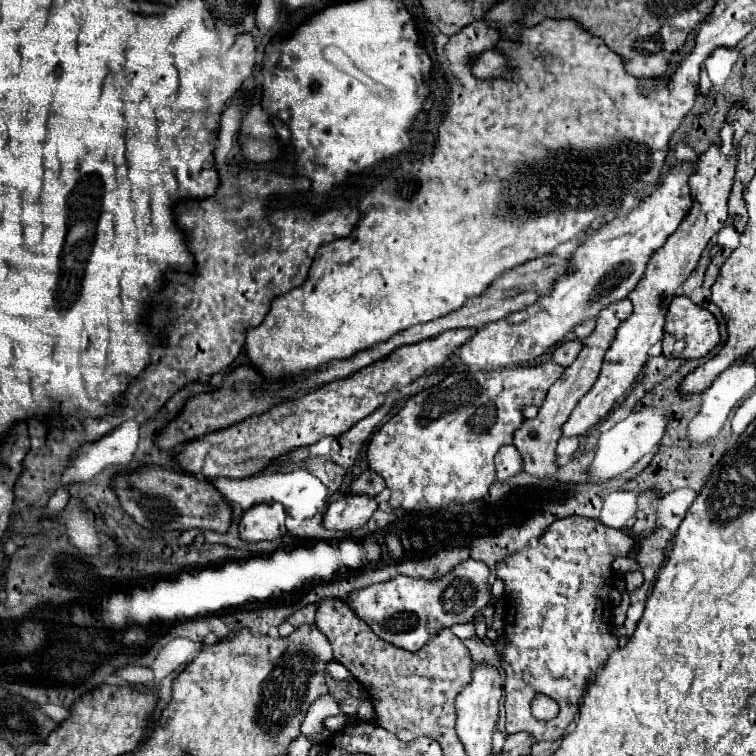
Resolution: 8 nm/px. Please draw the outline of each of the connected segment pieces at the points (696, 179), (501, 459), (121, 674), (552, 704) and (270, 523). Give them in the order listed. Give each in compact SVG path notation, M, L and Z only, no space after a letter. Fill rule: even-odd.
M712 145L696 163L696 173L690 177L690 189L694 205L690 213L684 217L680 227L668 237L664 247L660 247L646 265L646 275L638 283L638 287L628 295L628 299L634 305L632 315L620 323L616 339L612 347L608 349L602 371L592 385L592 389L578 401L574 407L570 419L562 427L562 435L566 437L580 437L588 429L592 429L600 419L604 419L610 409L628 393L632 383L636 381L638 373L642 371L644 363L648 361L650 347L662 339L662 327L668 311L670 299L674 299L678 287L688 279L688 275L698 267L700 255L704 247L708 245L710 237L718 233L726 221L726 201L732 189L732 177L734 177L734 165L736 165L736 153L722 155L720 145Z
M514 445L500 447L500 451L494 457L494 463L496 463L496 477L498 477L498 481L510 479L512 475L516 475L522 469L522 457L516 451Z
M137 665L118 669L116 676L131 683L144 683L154 679L154 673L151 669Z
M536 695L536 699L532 701L532 713L536 715L536 719L548 721L558 715L558 705L556 705L556 701L548 699L546 695Z
M276 501L252 505L248 511L244 511L238 523L240 539L248 543L258 543L258 541L282 537L286 533L286 527L284 527L286 517L288 515L284 507Z

